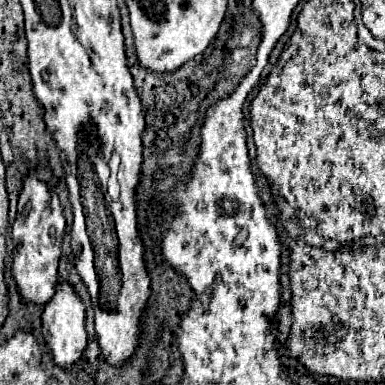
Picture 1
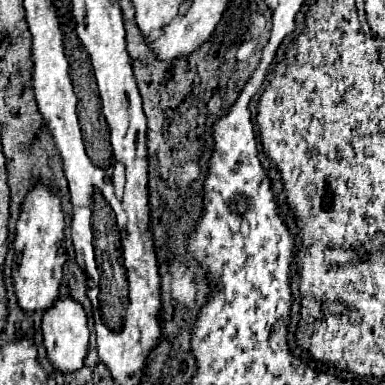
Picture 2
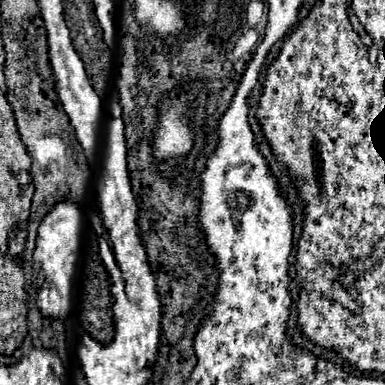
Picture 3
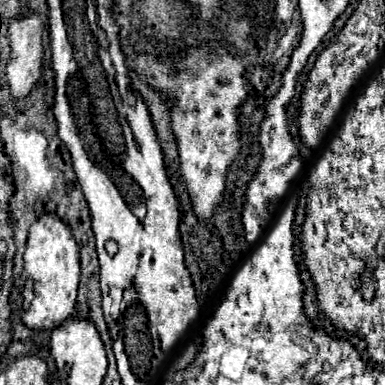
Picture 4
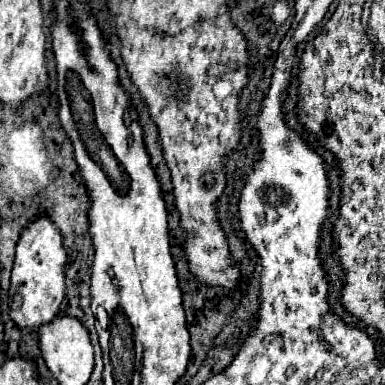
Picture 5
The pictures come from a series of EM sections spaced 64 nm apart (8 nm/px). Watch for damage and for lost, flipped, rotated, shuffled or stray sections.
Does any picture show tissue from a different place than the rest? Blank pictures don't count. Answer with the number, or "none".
none

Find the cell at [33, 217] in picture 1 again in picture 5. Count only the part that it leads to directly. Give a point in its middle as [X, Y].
[39, 276]

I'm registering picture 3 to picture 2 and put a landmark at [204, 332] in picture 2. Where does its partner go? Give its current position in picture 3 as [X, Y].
[192, 331]

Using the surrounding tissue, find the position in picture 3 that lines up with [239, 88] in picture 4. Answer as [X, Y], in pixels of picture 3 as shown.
[212, 78]

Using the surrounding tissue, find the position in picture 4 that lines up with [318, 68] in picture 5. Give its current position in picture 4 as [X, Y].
[337, 80]

